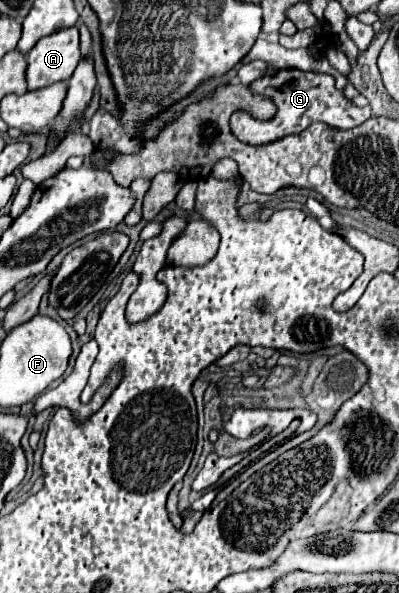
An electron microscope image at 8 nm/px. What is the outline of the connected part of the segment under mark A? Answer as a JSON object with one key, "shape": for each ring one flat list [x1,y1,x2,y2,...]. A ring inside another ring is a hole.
{"shape":[[75,26,41,38,27,54,27,88,39,90,55,82,67,82,79,60,79,30]]}

